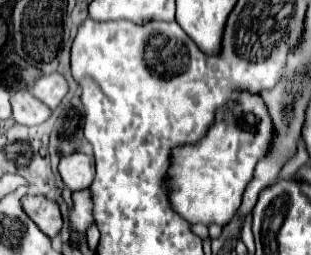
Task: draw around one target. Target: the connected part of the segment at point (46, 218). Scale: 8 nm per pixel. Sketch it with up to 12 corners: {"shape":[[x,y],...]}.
{"shape":[[25,195],[23,211],[47,235],[61,227],[61,211],[43,195]]}

